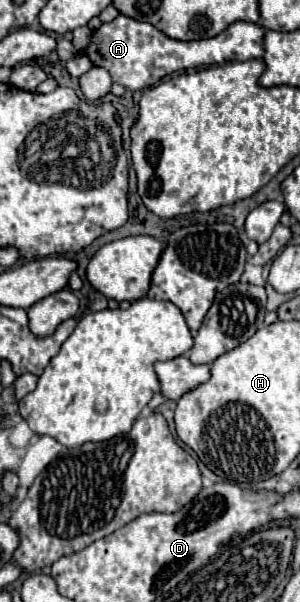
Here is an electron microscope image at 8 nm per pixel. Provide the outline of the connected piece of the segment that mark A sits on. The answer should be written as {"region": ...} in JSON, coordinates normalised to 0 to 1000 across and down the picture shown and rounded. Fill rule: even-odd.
{"region":[[[420,27],[380,30],[367,40],[340,40],[313,56],[280,90],[313,110],[340,110],[367,120],[373,133],[427,150],[480,150],[527,140],[573,120],[653,113],[653,110],[743,106],[773,100],[840,100],[880,93],[880,47],[847,37],[780,37],[740,56],[713,63],[607,70],[547,60],[533,50],[487,37],[460,37]]]}

